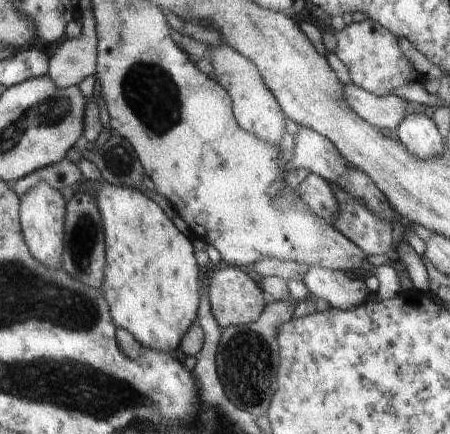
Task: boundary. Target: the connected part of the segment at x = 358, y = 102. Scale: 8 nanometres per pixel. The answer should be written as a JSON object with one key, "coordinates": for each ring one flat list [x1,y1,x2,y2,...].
{"coordinates":[[353,83,344,84,344,92,352,111,382,132,394,131,406,114,431,111,422,102,419,105,412,104,395,95,378,97]]}

